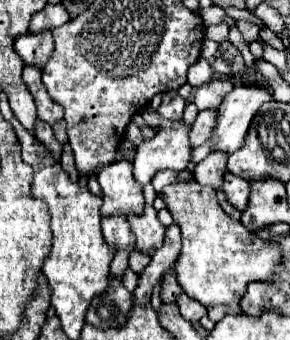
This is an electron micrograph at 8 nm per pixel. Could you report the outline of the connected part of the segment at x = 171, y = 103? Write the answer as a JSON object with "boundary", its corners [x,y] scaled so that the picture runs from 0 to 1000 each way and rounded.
{"boundary":[[[603,271],[603,276],[562,276],[562,300],[541,329],[548,329],[548,341],[562,341],[576,353],[624,353],[631,318],[638,318],[638,288],[624,288]]]}

